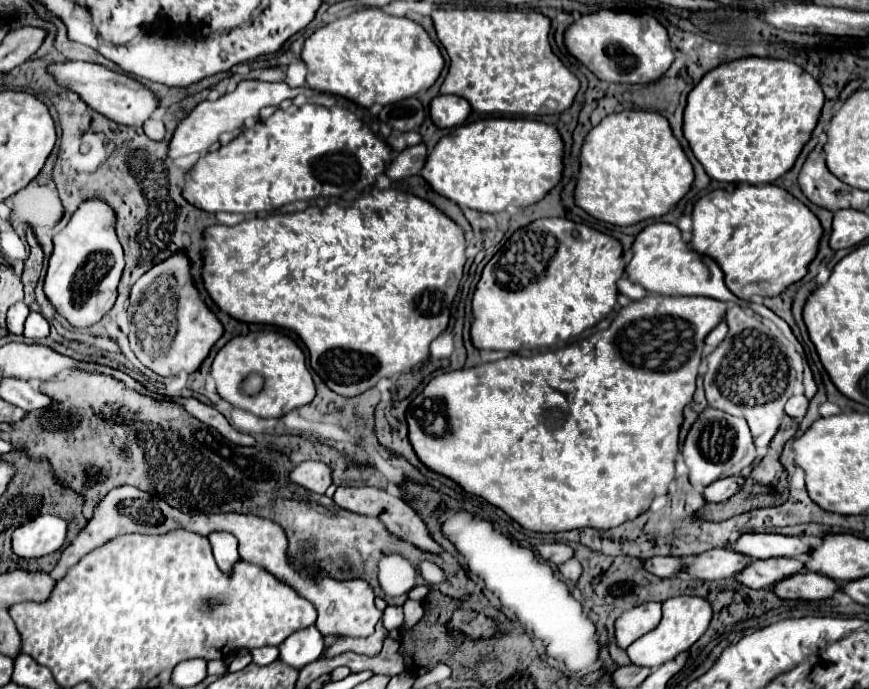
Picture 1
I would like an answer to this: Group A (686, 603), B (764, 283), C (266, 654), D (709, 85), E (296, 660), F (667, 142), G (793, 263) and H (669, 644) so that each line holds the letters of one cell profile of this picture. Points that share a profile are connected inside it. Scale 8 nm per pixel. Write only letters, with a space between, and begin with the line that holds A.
A H
B G
C
D
E
F

